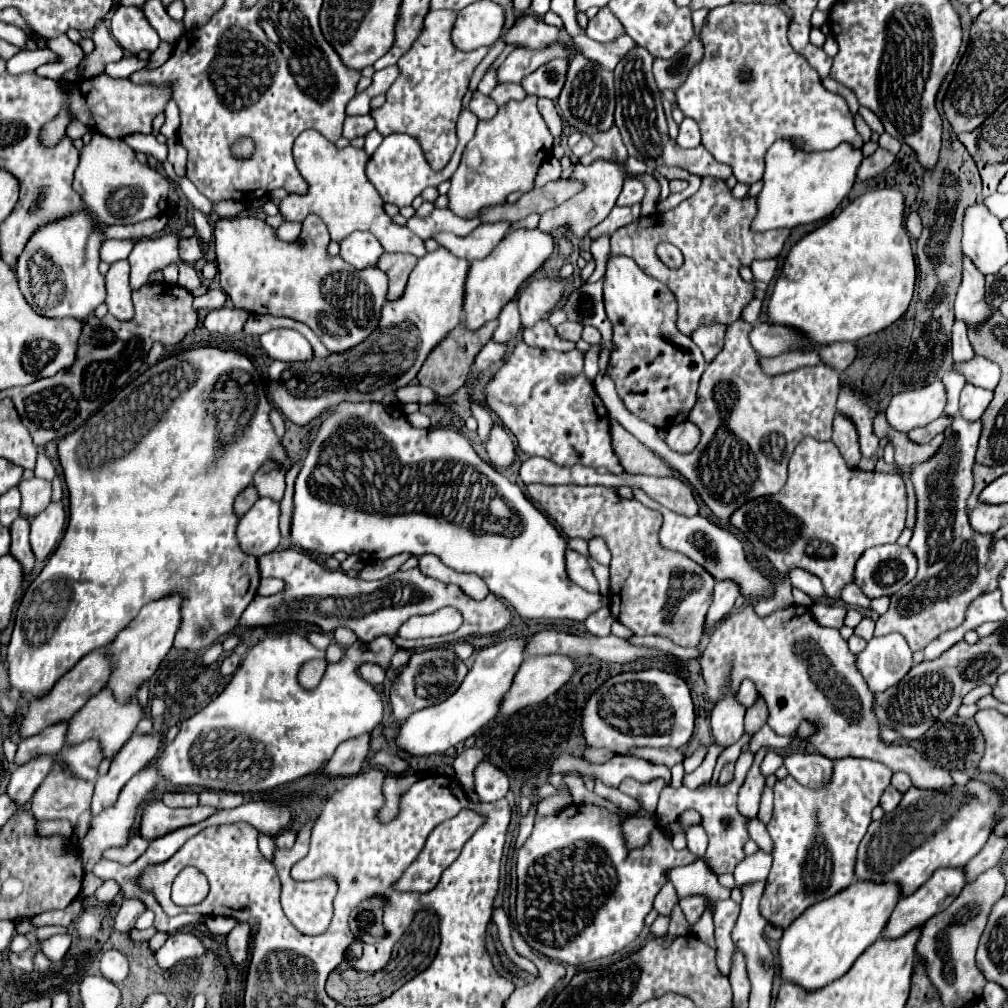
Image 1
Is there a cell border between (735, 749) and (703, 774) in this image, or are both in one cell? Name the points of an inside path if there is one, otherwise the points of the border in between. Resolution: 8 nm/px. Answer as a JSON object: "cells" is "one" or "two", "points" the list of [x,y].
{"cells":"two","points":[[705,786],[707,783],[710,783],[714,773],[714,769],[716,767],[717,759],[725,750],[725,748]]}

